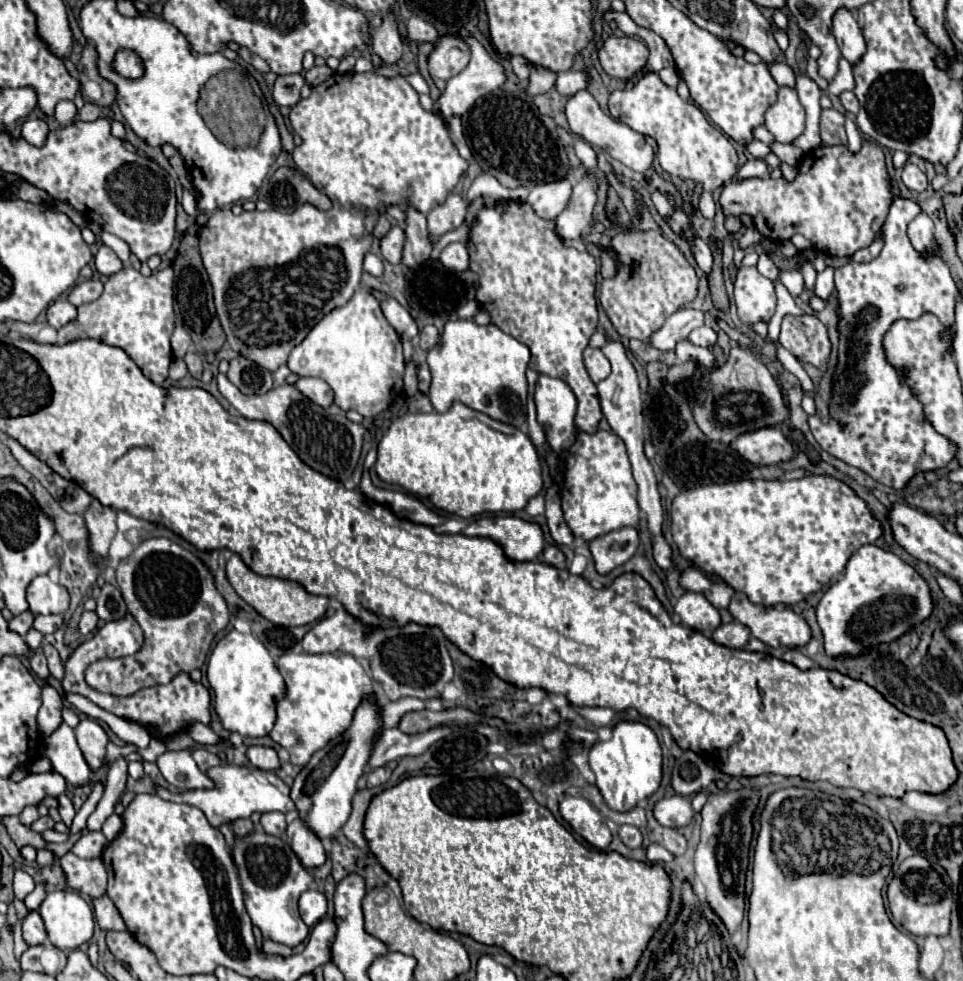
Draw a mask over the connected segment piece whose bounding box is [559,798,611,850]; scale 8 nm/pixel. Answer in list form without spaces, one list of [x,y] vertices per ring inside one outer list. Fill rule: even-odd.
[[[567,798],[559,804],[561,816],[571,828],[583,836],[591,846],[603,850],[611,842],[611,830],[605,824],[605,818],[597,812],[597,808],[587,798]]]

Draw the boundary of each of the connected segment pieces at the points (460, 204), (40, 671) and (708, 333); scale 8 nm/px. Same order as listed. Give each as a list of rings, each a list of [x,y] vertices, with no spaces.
[[[449,194],[445,204],[433,208],[427,214],[427,224],[429,224],[431,236],[439,238],[449,230],[459,228],[465,222],[465,210],[467,210],[465,200],[459,194]]]
[[[41,648],[35,650],[33,656],[31,656],[31,670],[33,670],[37,676],[41,676],[43,680],[49,676],[49,670],[47,670],[47,658],[45,658],[45,654],[43,654]]]
[[[701,326],[701,328],[695,328],[695,330],[687,336],[687,340],[689,340],[691,344],[695,344],[695,346],[711,348],[711,346],[717,342],[717,334],[715,334],[715,330],[709,328],[709,326]]]

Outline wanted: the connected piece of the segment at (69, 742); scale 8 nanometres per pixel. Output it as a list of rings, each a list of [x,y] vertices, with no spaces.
[[[61,724],[45,740],[45,756],[51,760],[53,770],[61,774],[73,786],[89,786],[91,784],[91,768],[85,762],[81,748],[77,746],[75,732],[67,724]]]

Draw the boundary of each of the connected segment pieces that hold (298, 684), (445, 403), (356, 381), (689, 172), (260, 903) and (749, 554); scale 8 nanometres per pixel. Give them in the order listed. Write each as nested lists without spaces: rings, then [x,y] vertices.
[[[283,654],[275,666],[285,680],[285,696],[275,700],[277,722],[269,736],[291,754],[295,766],[305,766],[317,750],[347,730],[359,700],[373,692],[373,680],[351,654]]]
[[[451,320],[445,324],[439,344],[427,354],[431,372],[429,398],[437,412],[447,412],[455,400],[495,420],[525,428],[527,422],[527,378],[529,348],[497,326],[479,326],[473,320]]]
[[[359,288],[353,298],[339,308],[333,308],[329,314],[325,314],[313,330],[305,336],[305,340],[295,346],[289,354],[287,366],[291,372],[299,376],[315,376],[325,380],[333,392],[335,392],[335,404],[341,410],[357,410],[365,418],[377,418],[381,412],[389,408],[389,404],[395,400],[395,396],[401,392],[403,386],[403,350],[401,350],[401,338],[395,332],[395,328],[389,324],[381,310],[381,302],[365,288]]]
[[[655,72],[643,74],[643,78],[631,88],[615,90],[609,98],[609,110],[613,118],[657,142],[661,152],[661,168],[665,172],[701,184],[703,190],[697,210],[711,220],[715,216],[713,192],[739,172],[739,158],[729,138],[715,128],[693,102],[681,100],[675,88],[663,84]]]
[[[253,830],[243,838],[235,838],[233,862],[245,892],[245,908],[253,924],[261,930],[263,938],[287,944],[291,948],[301,944],[309,936],[309,928],[299,916],[297,900],[313,884],[313,872],[299,862],[293,848],[283,838],[259,830]]]
[[[821,474],[799,480],[743,478],[739,482],[697,486],[679,492],[671,506],[671,534],[679,554],[699,570],[717,574],[733,590],[747,594],[753,604],[763,606],[793,606],[805,596],[819,592],[833,576],[845,570],[847,560],[859,546],[873,544],[881,532],[881,522],[853,488]]]

